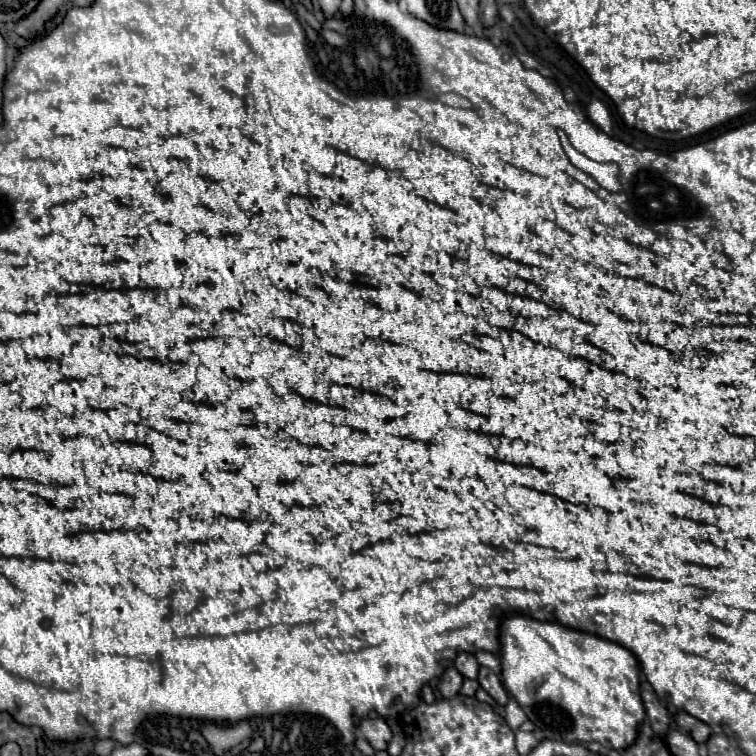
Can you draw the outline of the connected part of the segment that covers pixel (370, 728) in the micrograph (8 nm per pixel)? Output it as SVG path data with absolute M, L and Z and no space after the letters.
M366 718L366 720L362 720L360 730L366 734L366 738L374 746L374 750L386 750L388 742L392 740L392 730L382 718L374 718L374 720Z

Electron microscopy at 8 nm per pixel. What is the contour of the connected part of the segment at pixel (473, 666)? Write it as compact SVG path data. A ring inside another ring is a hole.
M460 652L460 654L456 656L454 666L456 666L456 670L458 670L464 678L476 678L478 668L480 668L480 664L476 662L476 656L474 656L474 654L464 654L464 652Z

